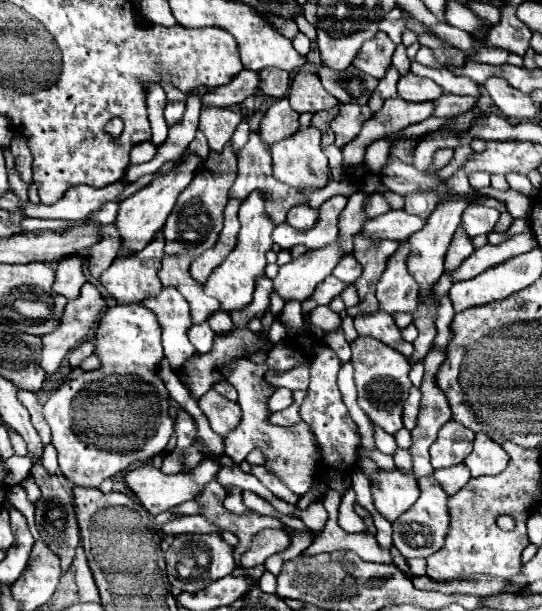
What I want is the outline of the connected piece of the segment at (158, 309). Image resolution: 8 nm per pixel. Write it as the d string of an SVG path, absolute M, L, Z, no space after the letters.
M163 287L161 295L155 299L143 301L147 309L157 315L157 321L163 329L163 349L169 367L175 373L185 369L185 363L197 355L197 349L191 345L187 331L191 329L189 305L173 287Z

